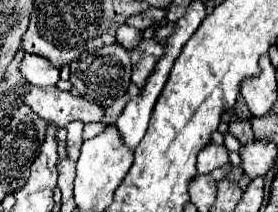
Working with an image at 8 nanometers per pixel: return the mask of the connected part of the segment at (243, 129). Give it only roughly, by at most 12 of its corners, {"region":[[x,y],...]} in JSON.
{"region":[[236,120],[228,130],[242,142],[254,138],[250,120]]}

